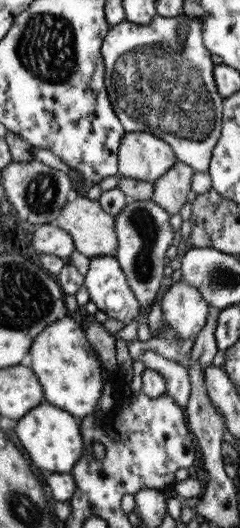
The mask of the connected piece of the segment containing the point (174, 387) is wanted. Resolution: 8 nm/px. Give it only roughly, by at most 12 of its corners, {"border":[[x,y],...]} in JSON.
{"border":[[153,350],[137,358],[157,370],[165,392],[179,407],[187,403],[190,381],[185,365]]}

